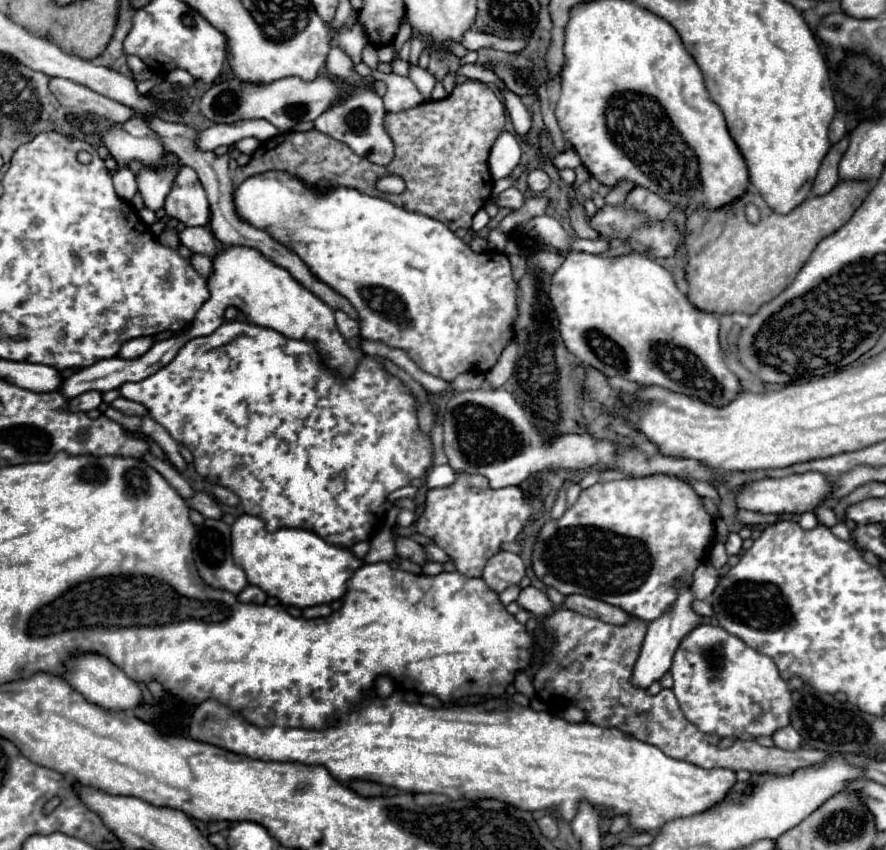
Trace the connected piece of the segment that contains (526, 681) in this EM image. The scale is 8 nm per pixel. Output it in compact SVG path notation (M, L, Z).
M516 672L516 678L514 678L514 686L516 686L516 690L518 692L522 692L524 696L528 696L528 698L532 698L534 696L534 688L532 688L532 680L530 680L530 676L526 674L526 672Z

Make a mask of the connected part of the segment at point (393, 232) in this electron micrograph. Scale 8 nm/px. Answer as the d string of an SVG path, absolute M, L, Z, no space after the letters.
M268 170L264 174L256 174L246 178L242 184L238 184L234 188L234 210L236 214L248 222L250 226L258 228L258 230L266 230L276 242L284 244L286 248L290 248L294 254L298 254L302 258L302 262L310 268L310 272L324 284L332 286L338 294L342 294L344 298L348 298L352 302L352 306L358 310L360 314L360 336L370 338L370 340L380 340L386 342L392 348L402 348L410 354L410 358L428 374L438 376L446 382L452 382L456 378L456 374L462 372L488 372L500 358L500 352L504 346L508 346L510 342L514 342L514 318L516 318L516 302L518 302L518 286L516 280L512 278L512 270L510 270L510 262L506 258L506 254L498 254L498 252L482 252L476 254L470 250L468 244L464 244L446 224L428 218L424 214L416 214L416 212L408 212L400 206L394 206L388 200L382 198L374 198L374 196L366 196L360 194L354 188L344 188L344 186L336 186L336 188L328 188L328 190L320 190L314 186L308 186L304 180L296 178L294 174L282 172L282 170Z

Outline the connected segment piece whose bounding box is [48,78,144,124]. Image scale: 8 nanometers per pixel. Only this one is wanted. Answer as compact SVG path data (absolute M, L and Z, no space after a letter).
M50 78L48 86L50 86L52 94L56 94L58 102L66 110L76 112L76 114L98 114L116 124L126 122L130 116L144 116L144 114L130 110L124 104L118 104L118 102L114 102L94 90L88 90L82 84L66 80L66 78Z

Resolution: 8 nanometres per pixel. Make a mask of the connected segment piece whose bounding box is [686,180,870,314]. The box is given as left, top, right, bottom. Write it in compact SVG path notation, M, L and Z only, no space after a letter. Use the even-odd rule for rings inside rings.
M840 180L828 194L806 198L796 210L788 214L772 212L766 202L750 190L716 210L698 206L686 220L688 236L688 298L694 306L706 312L754 314L762 304L776 298L786 286L792 284L804 262L810 258L816 244L842 228L854 210L868 196L870 182ZM752 202L760 210L760 222L750 224L744 214L744 204Z

